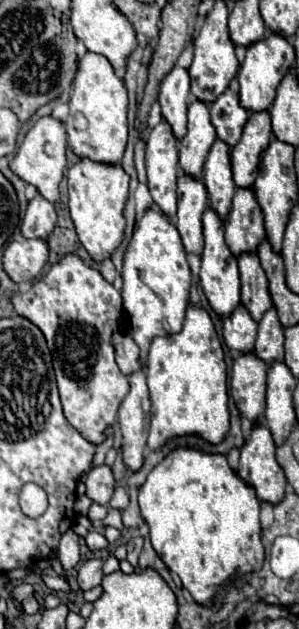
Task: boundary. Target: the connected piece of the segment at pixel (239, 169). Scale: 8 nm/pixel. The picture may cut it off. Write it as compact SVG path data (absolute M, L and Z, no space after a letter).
M268 111L250 113L242 139L230 153L236 187L242 187L242 189L252 187L260 165L260 155L270 141L272 141L272 125L270 125Z

